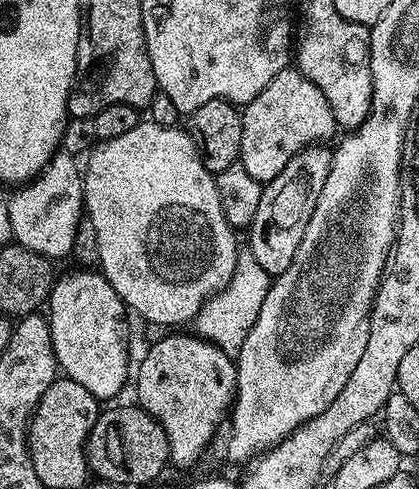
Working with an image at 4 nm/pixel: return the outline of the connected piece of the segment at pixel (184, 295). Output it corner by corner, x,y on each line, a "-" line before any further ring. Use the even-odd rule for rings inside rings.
140,121
136,125
136,129
123,133
121,137
103,139
97,146
98,148
91,153
90,160
84,163
84,178
82,181
84,197
86,198
84,215
85,218
92,221
92,225
96,228
97,244
99,246
97,266
100,268
102,276
109,281
112,289
116,289
116,293
122,299
122,302
133,314
135,311
140,318
147,319
148,322
155,323
158,327
166,327
162,329
181,328
178,327
181,323
189,324
196,318
199,309
210,296
215,295
217,291
222,291
228,285
238,260
240,244
238,244
237,237
234,236
237,235
235,227
228,225
228,221
224,217
224,205
220,205
220,189
218,188
215,172
207,169
204,161
200,161
200,153
192,141
189,130
183,129
181,126
162,127
153,121

